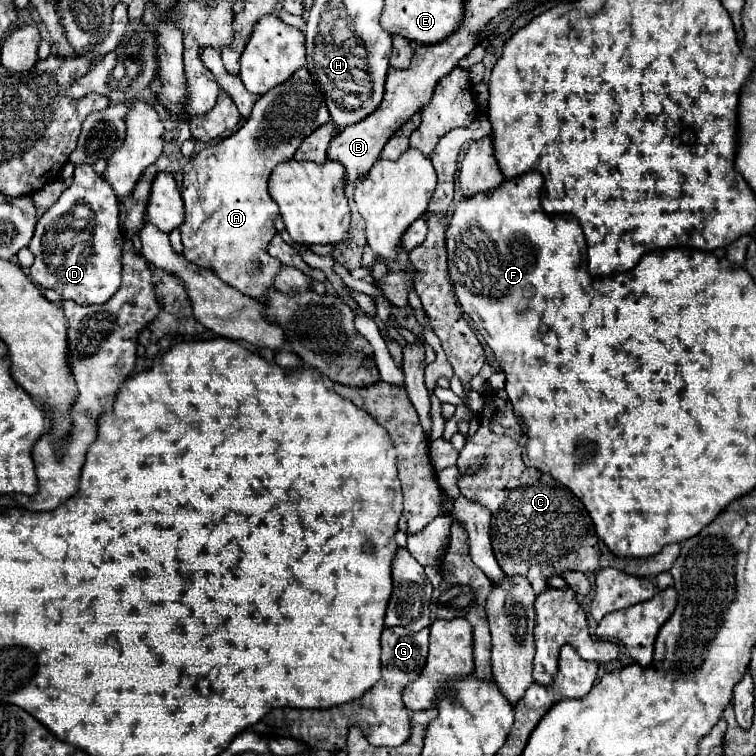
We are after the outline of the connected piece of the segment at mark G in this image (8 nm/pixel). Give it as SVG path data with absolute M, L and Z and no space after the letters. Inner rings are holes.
M385 627L381 635L383 645L383 677L373 685L363 697L337 705L331 709L275 709L271 711L261 725L269 729L271 737L293 737L307 743L311 749L325 749L331 753L343 751L347 743L349 727L357 725L365 733L367 741L377 747L397 747L405 743L411 735L411 717L407 707L401 701L401 693L407 683L415 681L425 667L427 647L429 647L429 629L409 631L405 627Z

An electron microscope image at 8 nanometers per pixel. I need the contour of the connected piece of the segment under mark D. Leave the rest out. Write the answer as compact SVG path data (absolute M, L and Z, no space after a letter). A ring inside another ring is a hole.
M87 163L75 165L73 183L69 185L69 189L65 189L61 193L61 197L57 199L57 203L53 207L49 207L49 211L45 211L37 221L35 235L29 243L29 249L35 255L35 263L31 265L31 279L35 285L45 287L45 289L55 289L61 293L61 299L73 299L79 305L105 303L105 299L109 299L121 287L123 243L125 243L125 239L123 239L123 233L119 227L119 201L117 201L113 187L109 187L109 183L105 183L105 179L99 173L95 173L92 165ZM75 205L87 205L93 211L91 219L77 221L75 217L69 217L67 213Z

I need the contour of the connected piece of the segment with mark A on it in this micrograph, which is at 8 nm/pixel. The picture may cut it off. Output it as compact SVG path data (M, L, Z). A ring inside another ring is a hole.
M301 67L291 79L265 93L253 105L249 119L237 133L229 135L217 145L209 145L191 155L187 165L183 167L181 183L181 197L185 203L185 223L179 227L183 237L183 257L197 267L211 269L223 283L235 287L239 293L263 299L267 291L273 289L273 279L283 267L281 263L277 263L277 259L267 255L267 245L277 233L273 221L279 215L279 207L269 195L269 175L275 165L291 161L301 141L327 121L331 121L331 115L325 99L307 67Z

